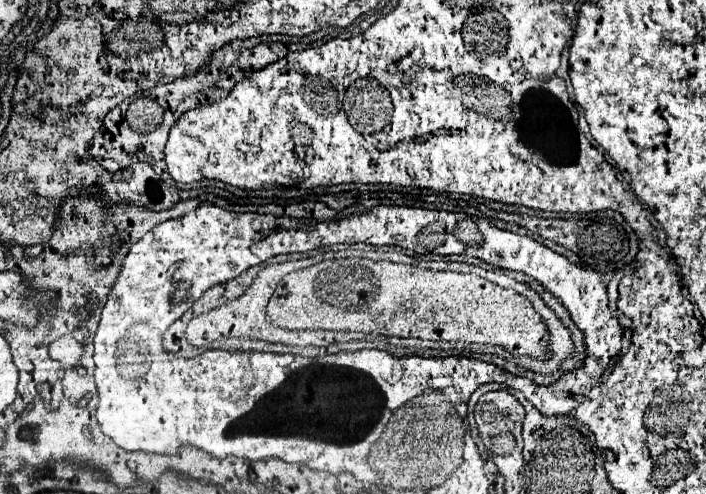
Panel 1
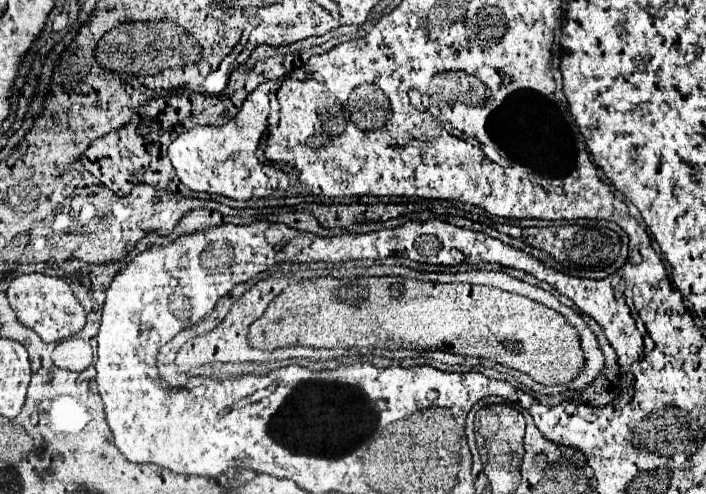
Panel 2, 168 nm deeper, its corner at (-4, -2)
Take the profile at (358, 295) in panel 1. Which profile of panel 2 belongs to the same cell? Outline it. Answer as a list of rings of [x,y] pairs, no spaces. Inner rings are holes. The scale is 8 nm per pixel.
[[[370,276],[370,278],[312,278],[312,280],[298,280],[292,282],[278,298],[270,302],[266,312],[252,322],[248,330],[248,344],[256,350],[274,350],[274,348],[288,348],[288,346],[312,346],[312,348],[388,348],[388,344],[408,350],[446,350],[450,354],[460,356],[476,356],[486,358],[492,362],[498,362],[502,366],[508,366],[512,370],[518,370],[522,374],[528,374],[532,380],[540,382],[542,386],[556,386],[556,384],[570,384],[584,366],[584,350],[580,348],[580,336],[576,328],[572,328],[562,314],[556,310],[546,308],[544,304],[538,304],[526,296],[510,294],[498,288],[490,286],[472,286],[472,284],[432,284],[422,280],[408,280],[402,276]]]

